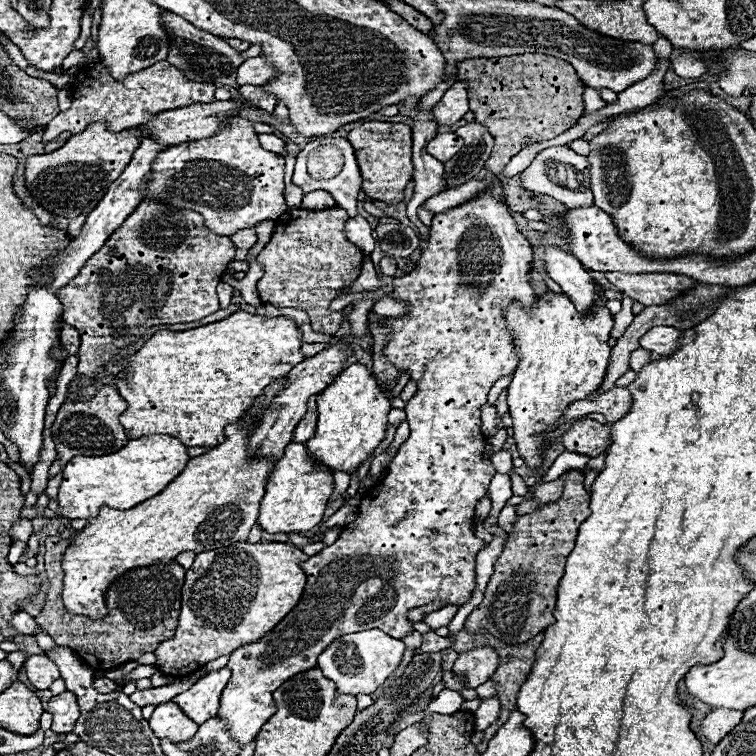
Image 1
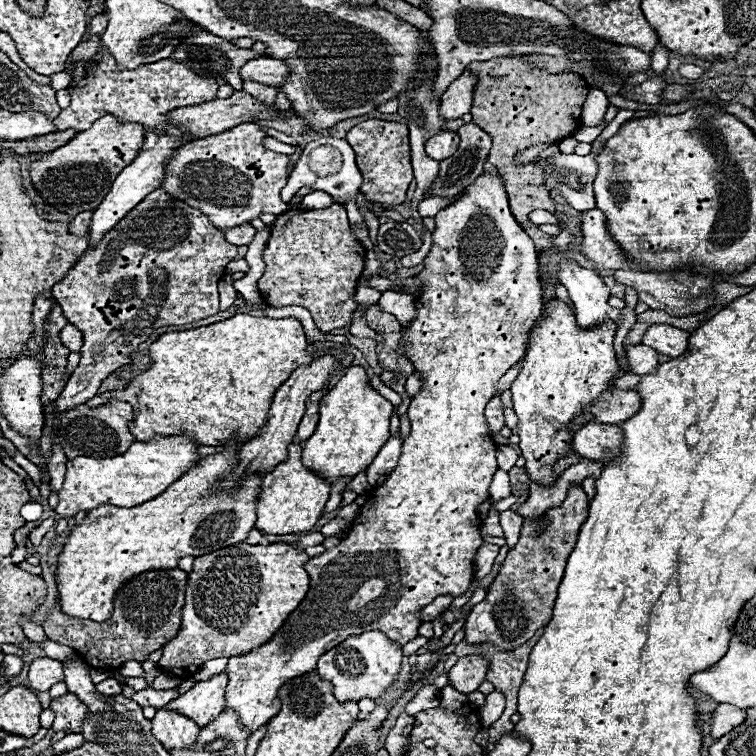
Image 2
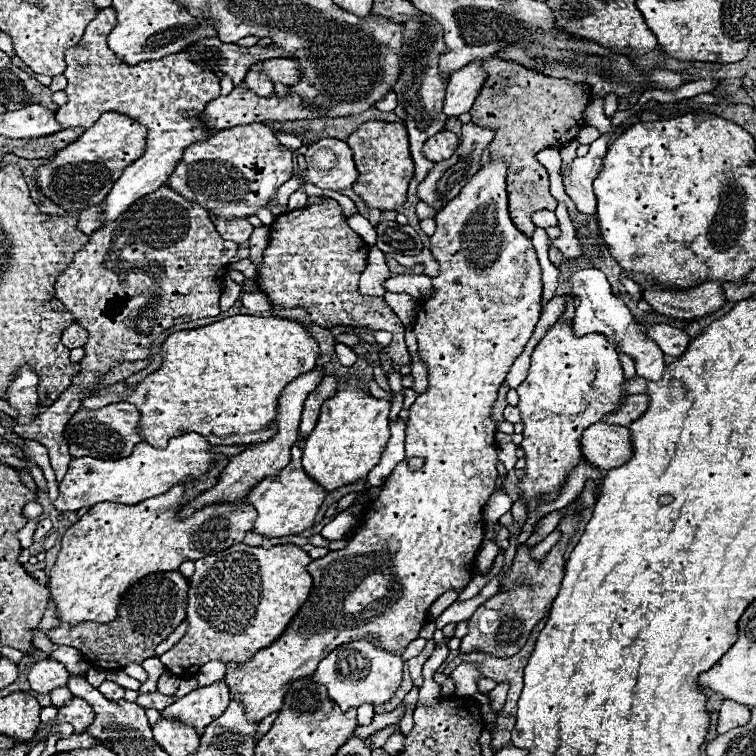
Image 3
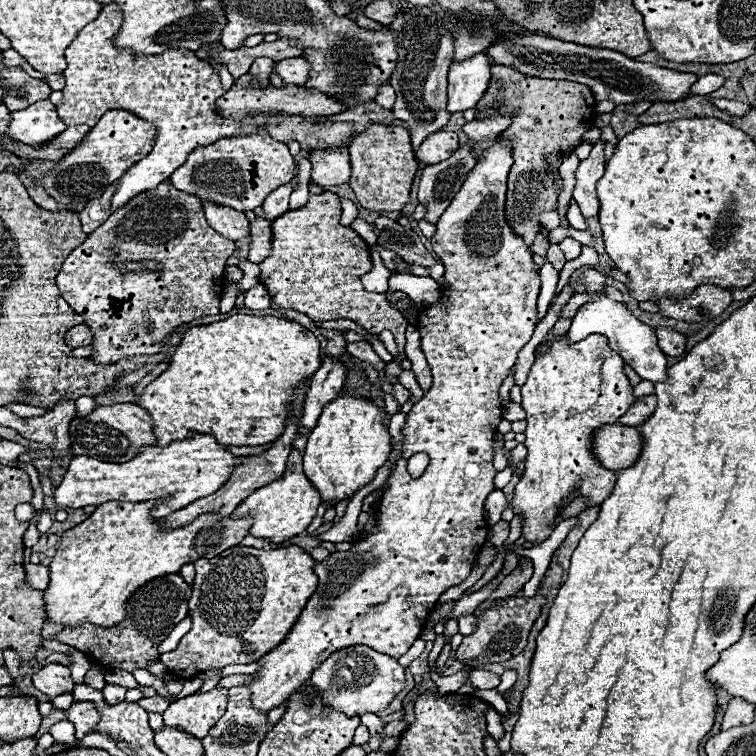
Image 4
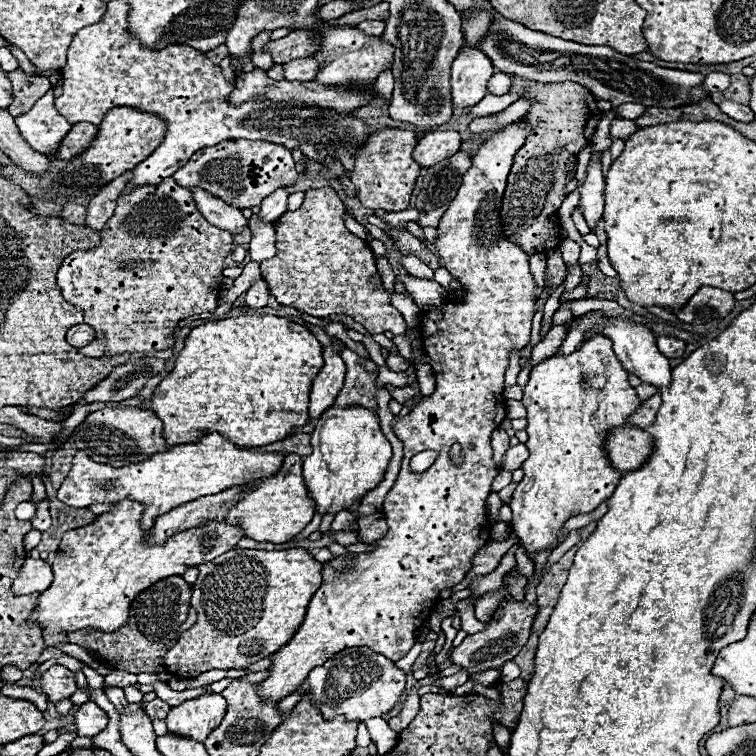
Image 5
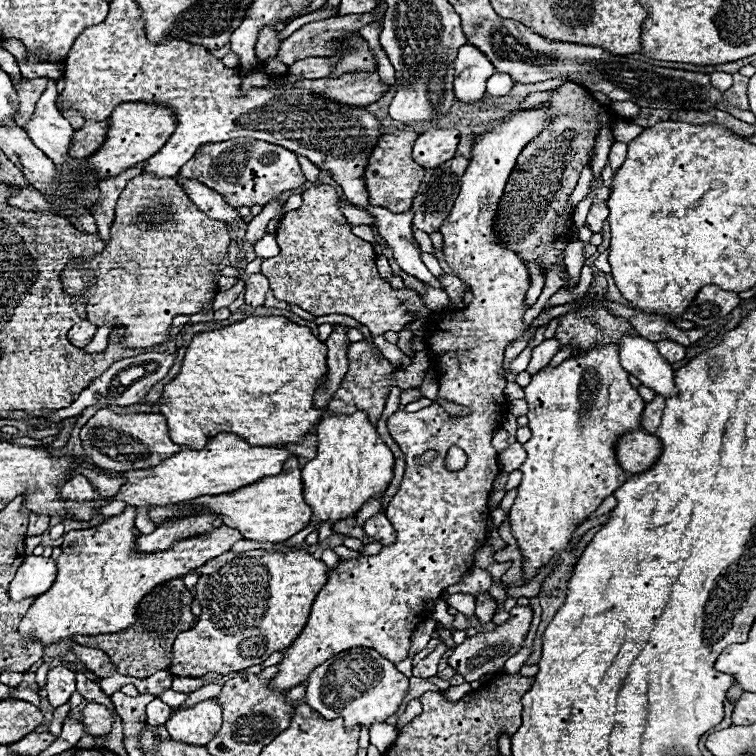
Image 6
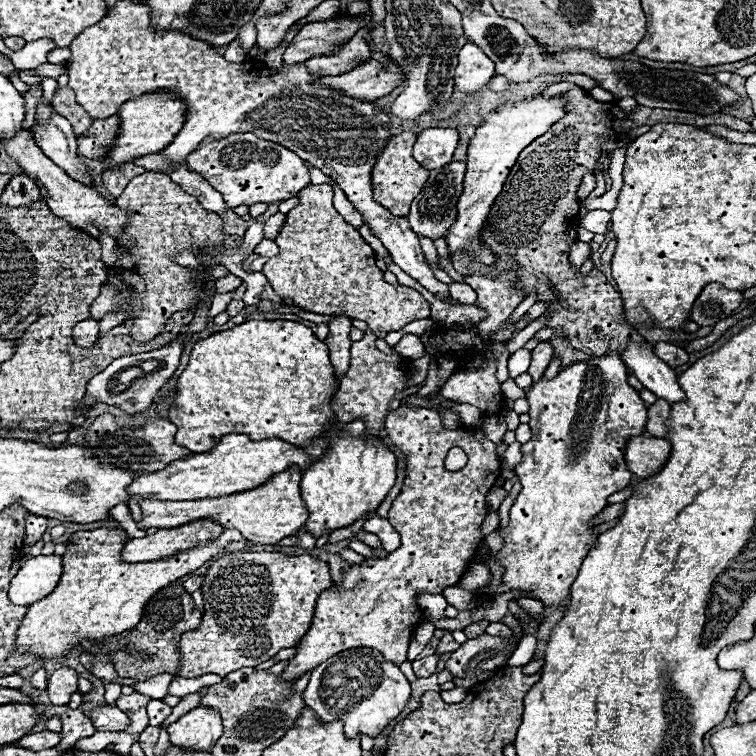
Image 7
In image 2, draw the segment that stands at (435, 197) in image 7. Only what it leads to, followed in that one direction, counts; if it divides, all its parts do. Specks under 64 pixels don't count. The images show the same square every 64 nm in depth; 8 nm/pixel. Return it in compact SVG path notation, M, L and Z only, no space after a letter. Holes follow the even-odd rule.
M464 124L458 130L462 142L454 156L440 162L440 172L430 184L430 192L426 198L454 198L458 196L468 184L474 182L476 176L482 174L484 160L490 152L492 138L488 132L478 128L476 124Z

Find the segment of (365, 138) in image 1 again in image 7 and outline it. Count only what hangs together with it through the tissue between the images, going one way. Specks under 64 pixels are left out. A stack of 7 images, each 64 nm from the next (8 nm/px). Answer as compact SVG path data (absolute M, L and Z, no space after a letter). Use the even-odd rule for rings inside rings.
M402 132L398 136L392 136L390 142L386 144L384 152L378 156L376 166L372 170L372 186L374 186L374 200L384 204L392 212L392 216L404 218L408 216L410 204L416 198L416 194L424 188L428 180L428 170L422 168L414 158L412 158L412 146L414 146L416 134L414 132Z

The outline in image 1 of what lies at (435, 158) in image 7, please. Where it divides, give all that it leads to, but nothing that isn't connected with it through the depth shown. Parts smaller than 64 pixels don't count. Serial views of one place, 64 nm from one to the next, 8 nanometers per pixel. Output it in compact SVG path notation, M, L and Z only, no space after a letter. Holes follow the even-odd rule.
M454 132L438 134L436 138L432 138L426 144L426 152L430 152L430 156L434 156L436 160L442 160L442 162L450 160L460 148L462 148L462 140Z

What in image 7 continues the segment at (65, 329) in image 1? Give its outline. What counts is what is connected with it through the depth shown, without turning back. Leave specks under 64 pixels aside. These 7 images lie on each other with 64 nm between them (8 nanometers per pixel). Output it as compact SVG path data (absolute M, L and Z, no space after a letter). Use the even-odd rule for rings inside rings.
M94 318L82 320L74 326L74 342L78 346L94 346L98 340L98 332L100 332L100 324Z

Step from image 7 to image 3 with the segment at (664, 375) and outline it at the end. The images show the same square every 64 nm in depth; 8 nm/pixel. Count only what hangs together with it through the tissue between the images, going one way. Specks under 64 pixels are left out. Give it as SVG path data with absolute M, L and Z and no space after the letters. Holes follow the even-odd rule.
M584 268L584 270L574 272L570 276L568 284L572 288L572 296L580 298L580 304L576 308L576 316L572 322L574 334L586 336L586 332L602 332L608 340L612 340L612 344L616 344L616 346L620 344L620 350L636 362L634 366L636 366L636 374L640 378L660 380L664 366L666 366L662 350L658 348L658 344L654 340L650 340L646 336L648 326L642 326L640 322L636 322L632 312L628 310L628 306L610 292L610 284L608 284L606 276L596 268Z

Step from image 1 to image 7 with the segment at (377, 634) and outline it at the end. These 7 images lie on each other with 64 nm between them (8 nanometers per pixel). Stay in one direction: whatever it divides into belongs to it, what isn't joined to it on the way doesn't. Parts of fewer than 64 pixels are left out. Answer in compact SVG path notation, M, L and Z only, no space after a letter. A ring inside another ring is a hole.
M374 648L344 650L312 670L304 702L314 710L320 722L344 722L348 738L366 734L378 736L408 704L412 696L410 682L396 664L390 664Z

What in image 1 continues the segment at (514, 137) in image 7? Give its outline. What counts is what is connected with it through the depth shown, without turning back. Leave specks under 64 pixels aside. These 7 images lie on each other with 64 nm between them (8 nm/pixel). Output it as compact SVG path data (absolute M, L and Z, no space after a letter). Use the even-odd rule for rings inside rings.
M490 188L456 208L434 214L430 242L416 268L408 276L394 278L392 294L406 300L410 312L406 318L388 320L394 338L384 346L384 354L396 368L408 368L410 378L418 382L416 396L406 404L410 438L398 448L386 476L362 500L356 520L344 526L332 546L326 546L302 564L308 584L298 606L268 636L230 654L228 668L232 678L222 692L218 716L230 724L230 732L240 746L252 742L266 720L274 716L276 702L272 692L296 672L316 668L322 650L340 636L366 628L382 628L386 634L402 640L414 632L414 622L408 620L412 608L434 600L460 606L470 600L476 588L476 554L486 546L472 532L474 506L486 496L488 484L496 474L492 456L486 454L480 412L494 382L508 376L518 364L514 338L506 328L506 312L512 302L522 302L526 308L534 304L536 290L530 282L532 262L530 242L518 230L502 194Z

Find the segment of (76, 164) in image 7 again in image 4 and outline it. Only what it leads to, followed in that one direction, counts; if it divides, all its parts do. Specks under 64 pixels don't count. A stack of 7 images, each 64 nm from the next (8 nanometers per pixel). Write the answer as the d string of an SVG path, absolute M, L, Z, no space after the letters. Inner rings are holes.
M46 98L38 100L36 104L32 104L22 112L14 112L8 134L18 142L42 146L54 140L66 128L68 126L62 124L62 120L56 114L56 106L50 102L50 98Z

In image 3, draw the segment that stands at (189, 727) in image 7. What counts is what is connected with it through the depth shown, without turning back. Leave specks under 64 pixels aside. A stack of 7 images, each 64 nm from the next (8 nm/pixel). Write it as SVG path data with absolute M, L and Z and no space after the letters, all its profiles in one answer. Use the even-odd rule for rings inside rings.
M220 680L214 682L212 686L192 690L184 698L164 708L162 716L168 720L180 720L196 728L198 734L202 734L210 722L222 716L222 712L228 708L228 702L230 702L230 690L226 682Z

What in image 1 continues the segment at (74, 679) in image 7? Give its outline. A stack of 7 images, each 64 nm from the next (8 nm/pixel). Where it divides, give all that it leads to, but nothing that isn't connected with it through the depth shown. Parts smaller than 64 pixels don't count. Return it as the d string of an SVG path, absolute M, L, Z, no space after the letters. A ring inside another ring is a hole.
M36 654L36 656L28 658L24 662L24 668L26 668L30 684L36 690L48 690L50 684L60 678L58 666L48 656L44 656L44 654Z

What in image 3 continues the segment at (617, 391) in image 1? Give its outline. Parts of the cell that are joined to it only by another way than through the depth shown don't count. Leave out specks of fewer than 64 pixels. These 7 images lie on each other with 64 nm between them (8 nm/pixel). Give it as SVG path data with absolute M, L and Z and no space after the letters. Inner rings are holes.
M636 394L636 396L628 396L622 404L622 408L614 414L608 416L608 424L618 424L618 426L630 426L634 420L638 420L638 416L642 416L642 412L646 412L646 406L650 404L650 396L646 394Z

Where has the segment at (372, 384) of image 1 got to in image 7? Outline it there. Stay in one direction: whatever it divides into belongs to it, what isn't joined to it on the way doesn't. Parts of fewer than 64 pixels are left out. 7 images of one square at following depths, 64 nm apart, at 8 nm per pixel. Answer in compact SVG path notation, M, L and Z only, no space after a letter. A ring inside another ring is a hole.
M362 420L346 424L342 432L330 428L326 432L330 448L302 474L302 500L310 508L306 530L314 538L352 526L360 518L370 518L396 484L396 456L378 438L364 440L364 432Z

